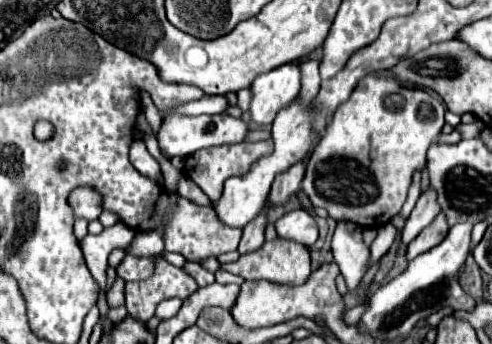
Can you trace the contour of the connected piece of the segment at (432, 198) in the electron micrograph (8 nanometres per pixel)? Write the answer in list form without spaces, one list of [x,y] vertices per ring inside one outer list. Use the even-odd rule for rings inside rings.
[[[428,188],[426,192],[420,194],[412,214],[406,220],[406,226],[402,230],[402,244],[410,244],[422,228],[426,228],[438,214],[438,200],[434,194],[434,188]]]

